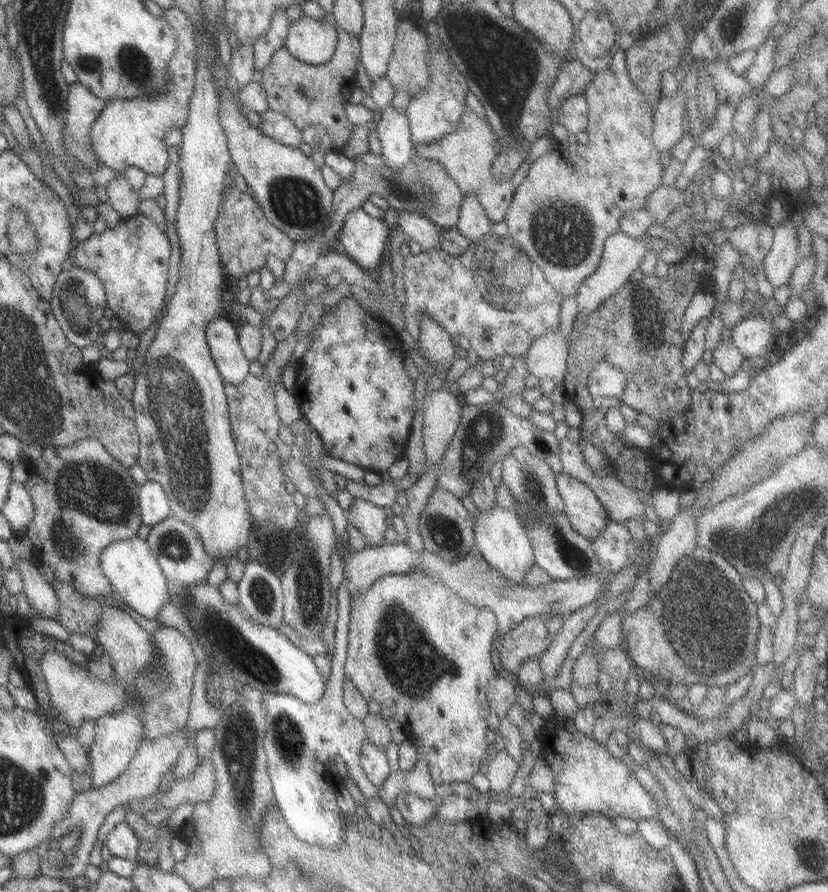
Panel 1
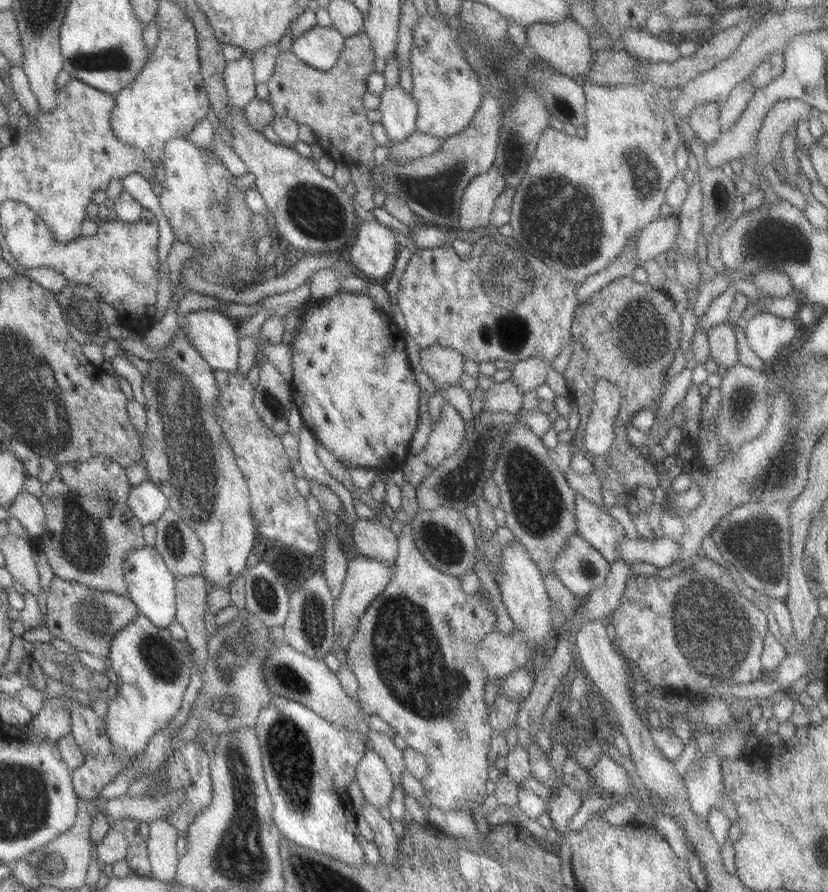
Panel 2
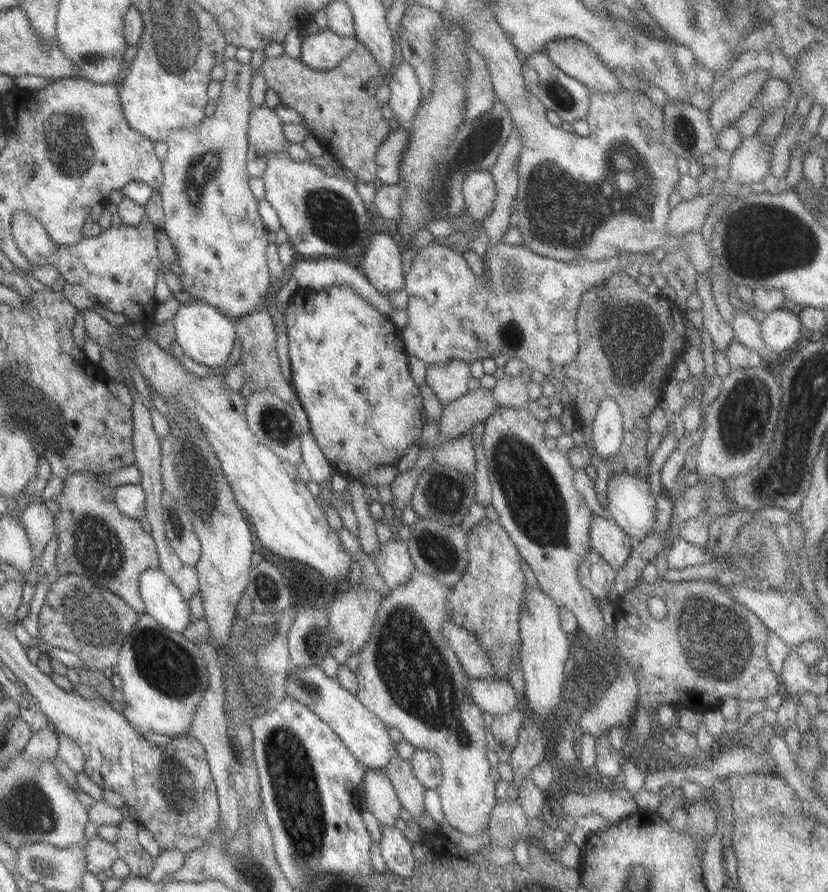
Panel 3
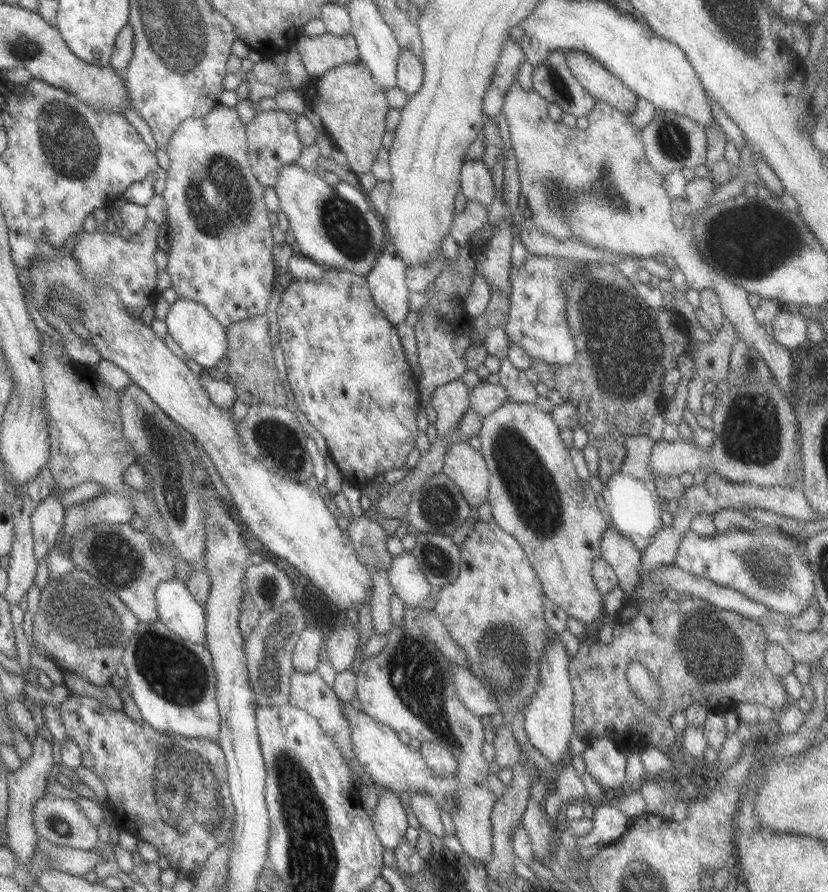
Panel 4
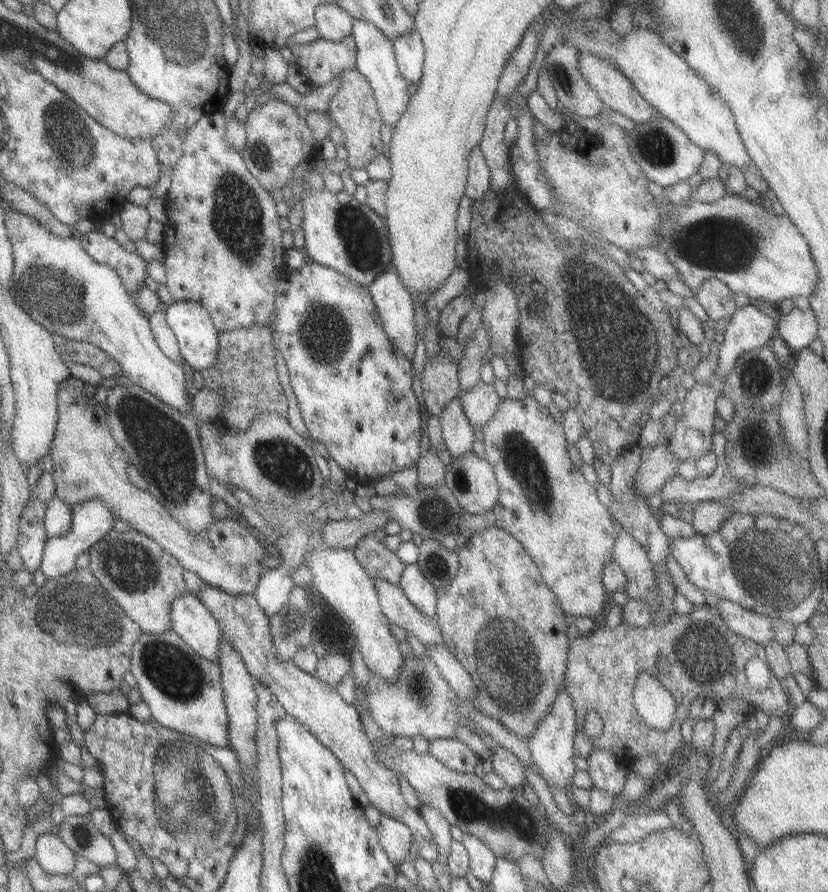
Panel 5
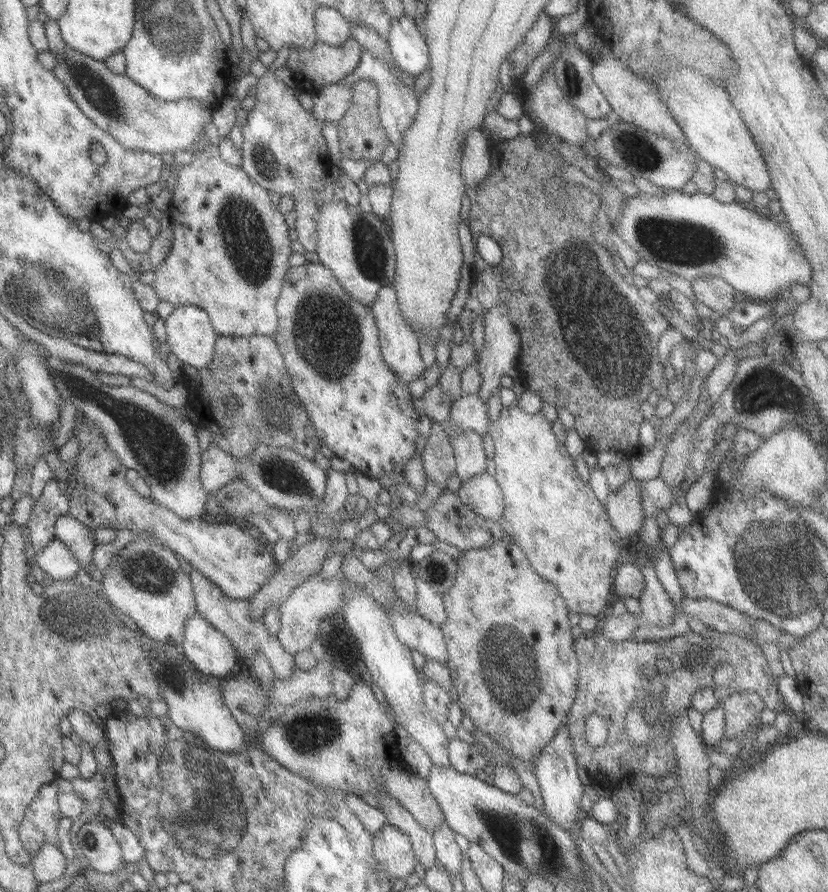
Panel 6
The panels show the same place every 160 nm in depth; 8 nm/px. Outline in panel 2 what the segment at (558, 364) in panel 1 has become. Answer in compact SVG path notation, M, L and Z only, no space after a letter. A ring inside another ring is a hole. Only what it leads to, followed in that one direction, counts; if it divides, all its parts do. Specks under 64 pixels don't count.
M530 356L513 364L510 379L523 396L531 397L532 393L545 381L545 374L549 369L551 369L550 362Z

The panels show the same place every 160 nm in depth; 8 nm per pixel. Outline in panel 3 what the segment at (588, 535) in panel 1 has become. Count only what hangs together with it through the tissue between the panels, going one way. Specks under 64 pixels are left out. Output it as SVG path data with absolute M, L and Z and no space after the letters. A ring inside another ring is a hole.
M592 515L589 525L590 550L595 551L613 570L624 566L634 542L613 521Z

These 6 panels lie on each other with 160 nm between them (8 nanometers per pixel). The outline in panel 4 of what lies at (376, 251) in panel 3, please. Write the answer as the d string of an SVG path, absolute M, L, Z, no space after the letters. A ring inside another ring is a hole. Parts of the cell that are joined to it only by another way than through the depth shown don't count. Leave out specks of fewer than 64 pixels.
M386 243L373 268L364 275L374 306L393 327L402 324L409 312L405 267L393 246Z

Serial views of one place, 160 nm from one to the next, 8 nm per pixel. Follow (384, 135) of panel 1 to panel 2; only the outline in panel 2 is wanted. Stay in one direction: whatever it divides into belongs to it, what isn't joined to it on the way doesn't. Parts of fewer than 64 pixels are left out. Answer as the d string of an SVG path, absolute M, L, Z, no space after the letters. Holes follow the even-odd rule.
M397 84L385 87L379 100L377 109L381 119L378 124L383 126L390 144L407 138L415 131L416 106L411 93L406 93Z

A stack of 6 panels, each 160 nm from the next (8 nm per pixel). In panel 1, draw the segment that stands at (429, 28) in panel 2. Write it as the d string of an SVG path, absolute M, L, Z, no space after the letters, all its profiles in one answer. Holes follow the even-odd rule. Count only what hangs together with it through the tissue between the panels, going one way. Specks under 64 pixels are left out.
M428 39L428 81L425 86L417 91L408 102L404 113L408 120L410 139L413 146L439 140L440 136L455 130L458 126L468 86L461 73L448 57L448 51L439 42Z

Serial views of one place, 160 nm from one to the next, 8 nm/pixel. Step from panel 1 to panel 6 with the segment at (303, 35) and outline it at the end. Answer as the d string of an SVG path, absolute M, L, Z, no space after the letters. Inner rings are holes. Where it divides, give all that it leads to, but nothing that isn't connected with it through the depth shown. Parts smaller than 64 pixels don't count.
M350 36L339 46L316 42L311 48L289 49L284 64L297 82L313 86L327 86L341 82L353 72L362 48Z

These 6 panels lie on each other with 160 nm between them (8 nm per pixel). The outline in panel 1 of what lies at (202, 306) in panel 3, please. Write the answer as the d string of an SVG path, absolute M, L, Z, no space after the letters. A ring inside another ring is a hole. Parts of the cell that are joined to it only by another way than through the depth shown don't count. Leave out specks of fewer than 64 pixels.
M224 315L209 320L205 340L219 376L229 384L243 382L248 375L248 362L238 343L237 330L231 318Z

